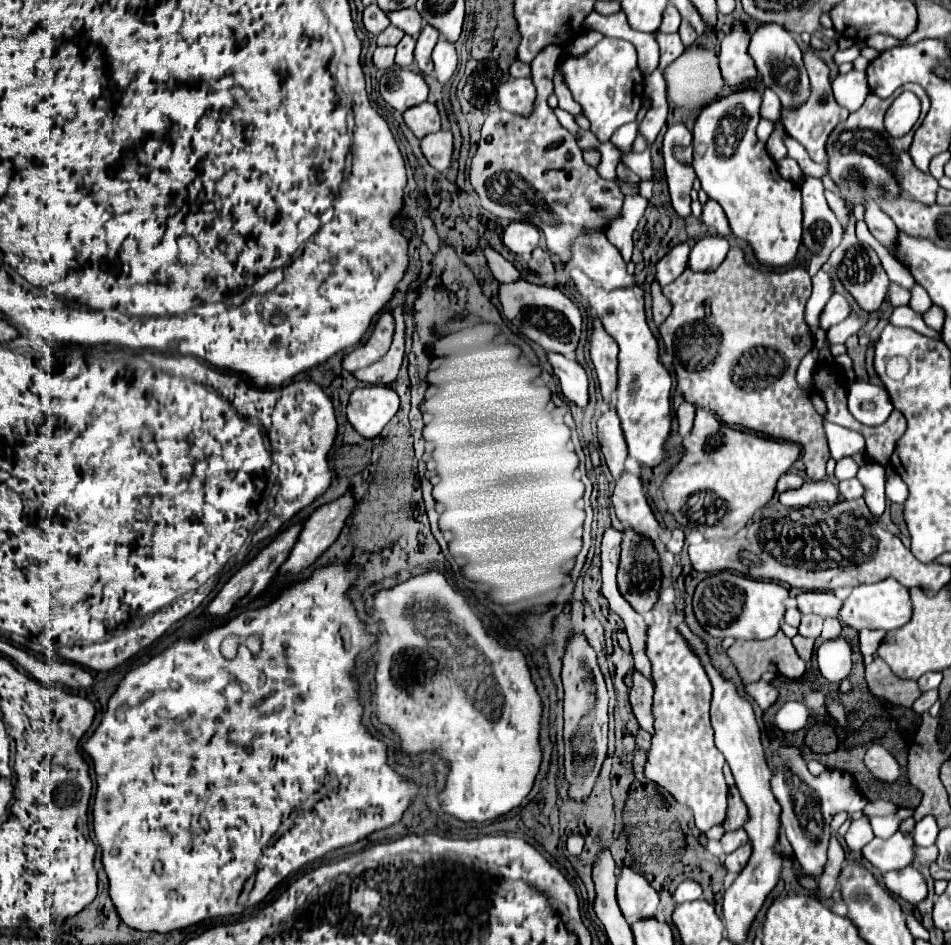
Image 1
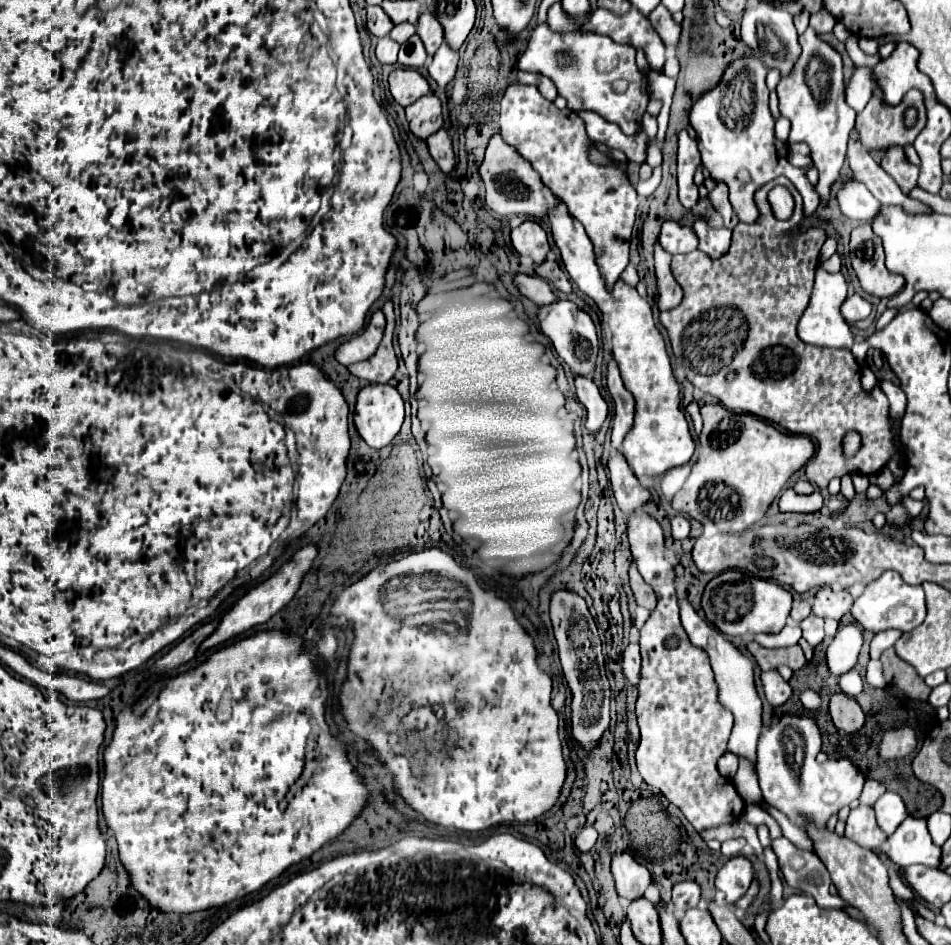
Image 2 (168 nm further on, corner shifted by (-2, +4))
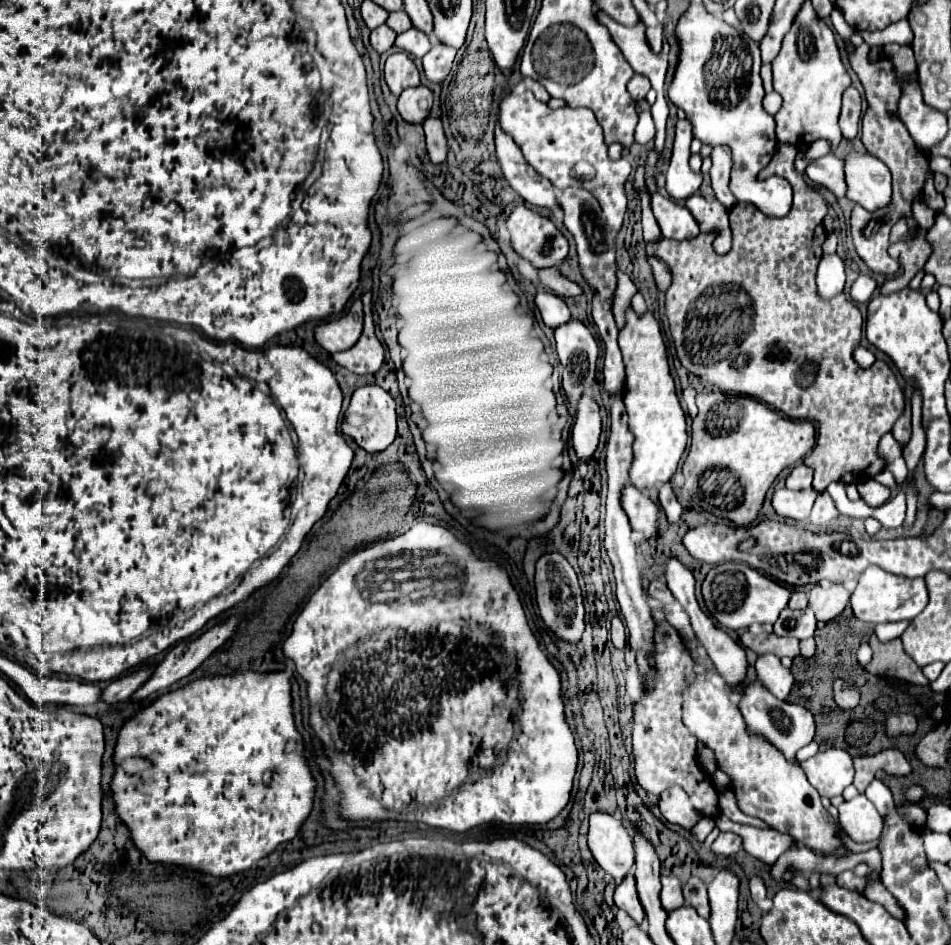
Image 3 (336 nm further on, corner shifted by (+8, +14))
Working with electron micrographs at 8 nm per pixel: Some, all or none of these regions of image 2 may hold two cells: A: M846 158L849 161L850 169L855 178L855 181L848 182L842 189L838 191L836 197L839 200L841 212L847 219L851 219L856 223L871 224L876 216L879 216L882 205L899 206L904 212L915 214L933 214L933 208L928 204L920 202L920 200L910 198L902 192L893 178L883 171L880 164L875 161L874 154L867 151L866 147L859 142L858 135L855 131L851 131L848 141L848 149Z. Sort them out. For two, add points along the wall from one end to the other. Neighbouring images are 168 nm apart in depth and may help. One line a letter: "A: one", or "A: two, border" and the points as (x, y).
A: two, border (855, 180), (859, 180), (882, 204)

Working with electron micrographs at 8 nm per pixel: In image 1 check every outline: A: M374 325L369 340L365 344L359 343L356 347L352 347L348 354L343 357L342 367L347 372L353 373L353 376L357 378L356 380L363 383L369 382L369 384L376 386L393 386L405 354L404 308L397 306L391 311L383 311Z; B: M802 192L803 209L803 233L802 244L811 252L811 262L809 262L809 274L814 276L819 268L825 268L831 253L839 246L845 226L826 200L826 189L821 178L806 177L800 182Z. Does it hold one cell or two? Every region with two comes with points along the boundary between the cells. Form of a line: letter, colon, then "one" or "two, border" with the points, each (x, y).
A: two, border (391, 311), (393, 331), (388, 349), (374, 362), (352, 372)
B: one

